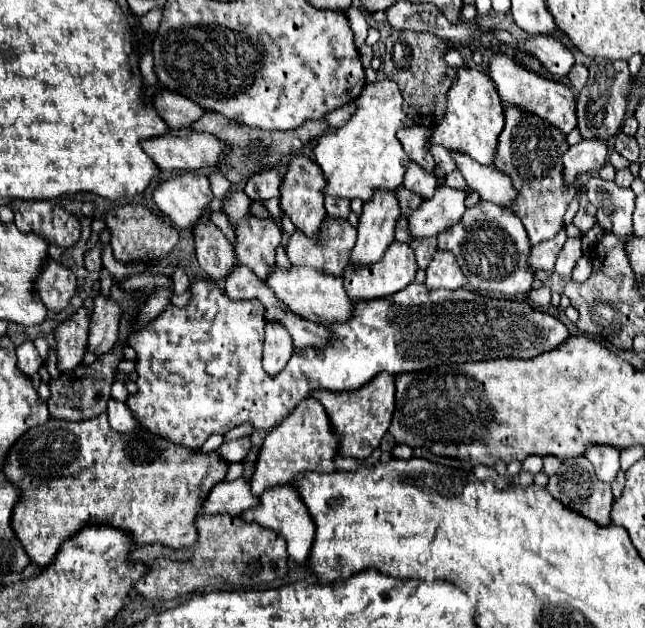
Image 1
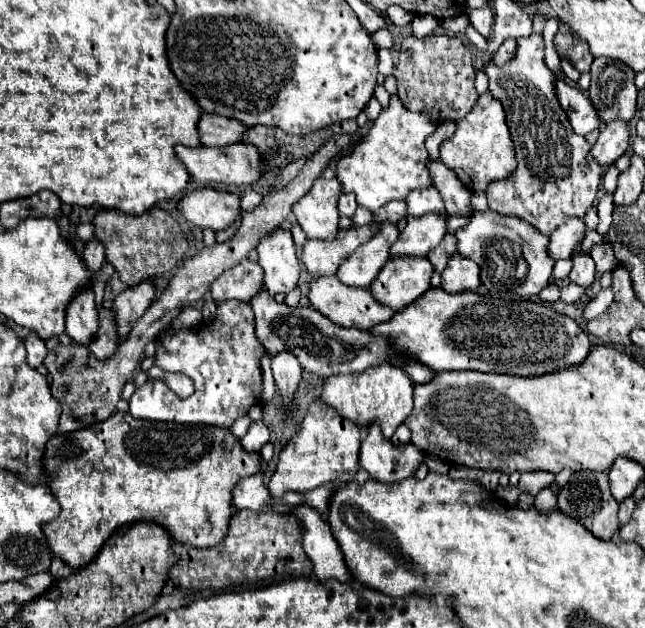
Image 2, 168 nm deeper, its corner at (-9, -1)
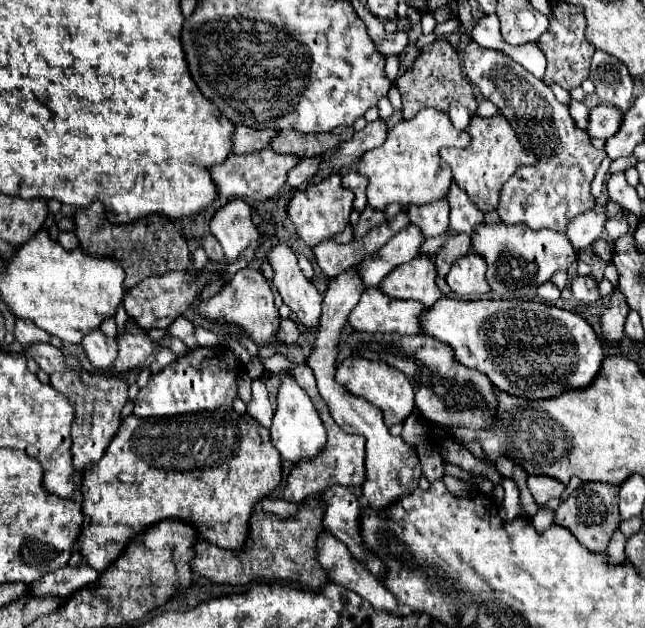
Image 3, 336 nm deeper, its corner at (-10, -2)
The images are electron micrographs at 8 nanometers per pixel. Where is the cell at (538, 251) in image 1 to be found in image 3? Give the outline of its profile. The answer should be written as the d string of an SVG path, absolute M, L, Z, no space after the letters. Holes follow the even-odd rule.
M597 205L595 209L591 209L591 213L583 213L575 219L571 219L565 235L577 251L587 249L595 239L599 239L601 231L605 227L605 221L607 221L605 211L601 205Z

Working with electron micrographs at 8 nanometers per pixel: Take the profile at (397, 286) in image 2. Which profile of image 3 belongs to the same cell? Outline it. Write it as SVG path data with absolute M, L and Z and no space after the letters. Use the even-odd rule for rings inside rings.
M419 255L411 263L399 265L399 269L393 269L381 283L379 289L393 297L393 299L413 299L427 307L431 307L439 297L441 291L435 285L435 265L433 259L427 255Z

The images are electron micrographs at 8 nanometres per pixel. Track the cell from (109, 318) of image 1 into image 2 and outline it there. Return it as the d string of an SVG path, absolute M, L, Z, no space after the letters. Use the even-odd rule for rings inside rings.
M148 280L134 288L126 288L122 294L116 296L112 310L116 312L116 328L120 338L126 338L130 334L132 324L150 308L154 296L156 288Z

